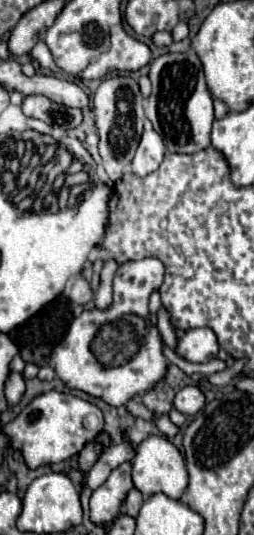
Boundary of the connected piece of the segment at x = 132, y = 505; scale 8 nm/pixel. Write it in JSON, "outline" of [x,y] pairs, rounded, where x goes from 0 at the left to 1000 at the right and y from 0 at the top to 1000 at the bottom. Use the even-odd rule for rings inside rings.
{"outline":[[[520,914],[520,918],[504,921],[504,929],[496,929],[496,940],[488,940],[488,959],[535,970],[535,966],[543,966],[543,955],[551,955],[551,948],[559,948],[559,940],[567,940],[559,921],[551,921],[543,914]]]}

